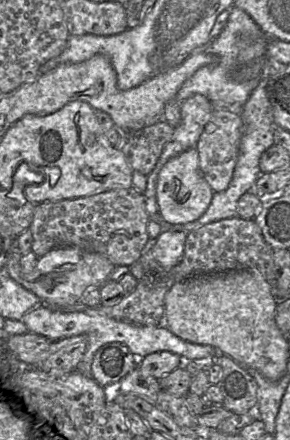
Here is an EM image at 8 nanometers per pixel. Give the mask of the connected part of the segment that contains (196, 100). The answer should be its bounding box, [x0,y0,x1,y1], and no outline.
[156,94,212,166]

